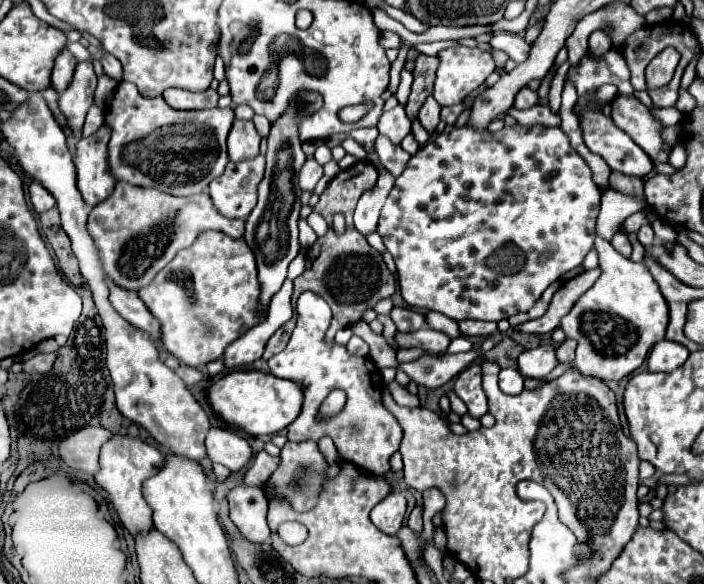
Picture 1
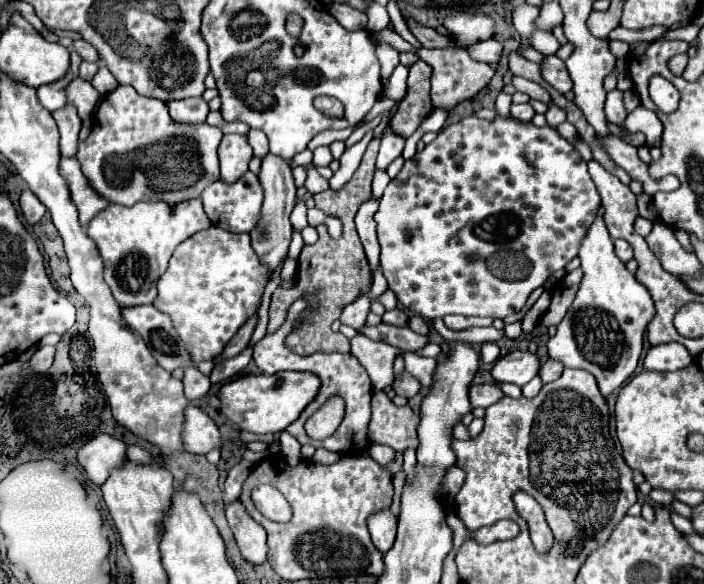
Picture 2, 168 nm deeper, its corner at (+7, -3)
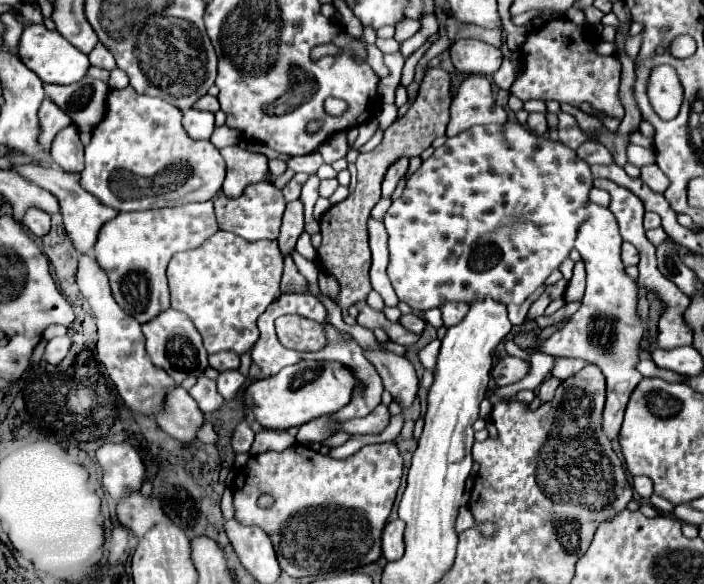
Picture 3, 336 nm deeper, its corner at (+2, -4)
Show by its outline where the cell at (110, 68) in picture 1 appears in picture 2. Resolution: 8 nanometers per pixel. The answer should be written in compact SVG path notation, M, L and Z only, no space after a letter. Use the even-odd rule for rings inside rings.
M84 39L74 41L74 49L80 53L80 57L82 57L84 61L90 61L90 63L98 63L98 61L100 61L98 51L96 51L96 49L94 49L90 43L86 43Z

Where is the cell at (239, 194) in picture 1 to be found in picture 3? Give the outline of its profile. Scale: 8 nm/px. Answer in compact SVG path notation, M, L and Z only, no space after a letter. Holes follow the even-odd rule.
M259 182L247 186L241 198L227 198L219 194L215 200L215 214L217 214L217 224L225 232L233 232L245 240L261 240L269 238L275 240L281 228L281 216L285 210L285 198L281 190L277 190L273 184Z

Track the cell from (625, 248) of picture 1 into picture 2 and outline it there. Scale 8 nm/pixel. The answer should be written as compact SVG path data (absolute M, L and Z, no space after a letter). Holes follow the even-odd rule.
M616 239L614 241L614 247L616 247L616 255L620 257L620 261L630 261L632 259L632 247L624 241L624 239Z

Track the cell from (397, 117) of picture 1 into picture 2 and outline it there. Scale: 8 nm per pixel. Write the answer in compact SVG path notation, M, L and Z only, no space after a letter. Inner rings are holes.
M386 125L384 135L382 135L382 147L380 147L380 153L378 153L376 167L386 169L396 157L402 155L402 149L404 149L404 137L398 137L398 133L394 133L390 129L390 125Z

